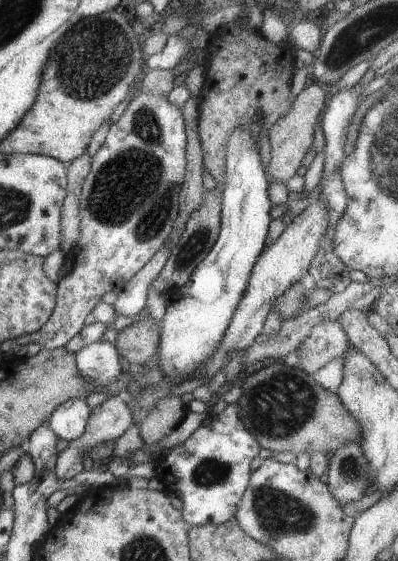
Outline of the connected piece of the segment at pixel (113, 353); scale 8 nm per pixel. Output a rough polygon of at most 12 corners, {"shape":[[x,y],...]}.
{"shape":[[97,341],[76,354],[94,389],[127,370],[118,348]]}

